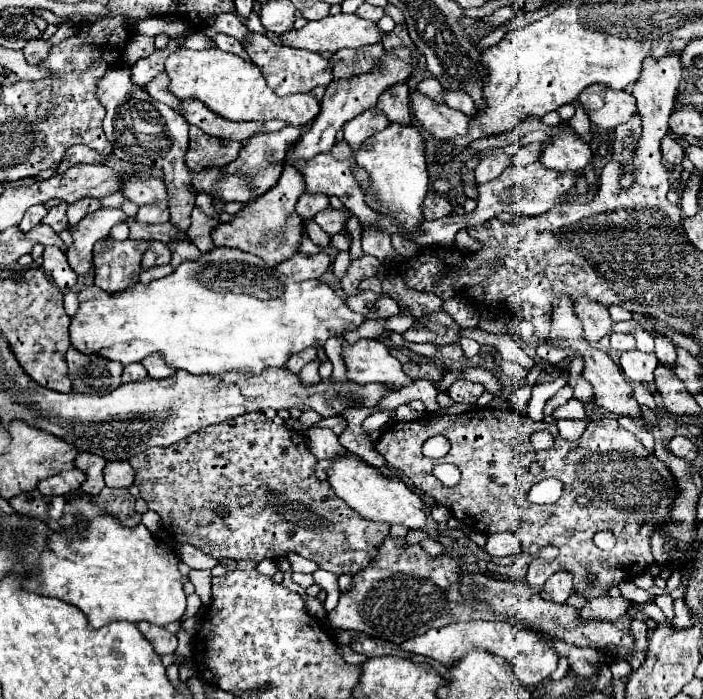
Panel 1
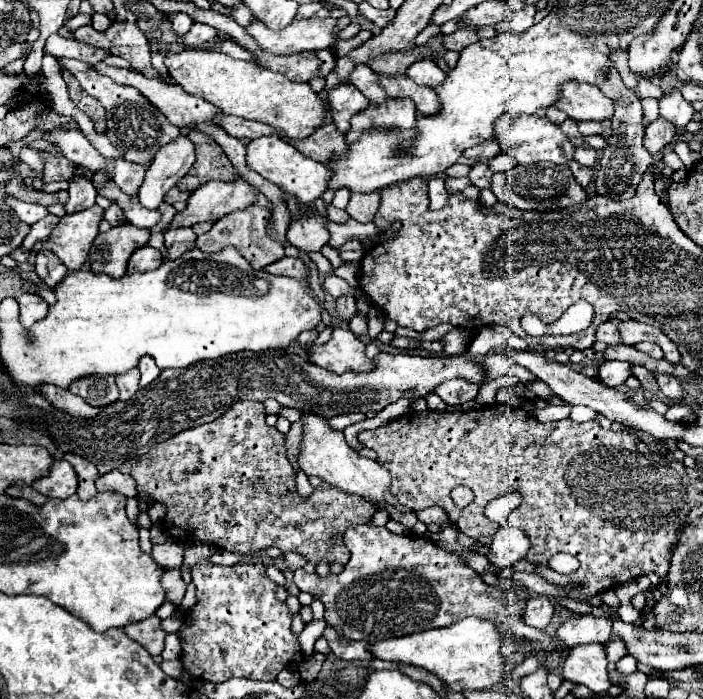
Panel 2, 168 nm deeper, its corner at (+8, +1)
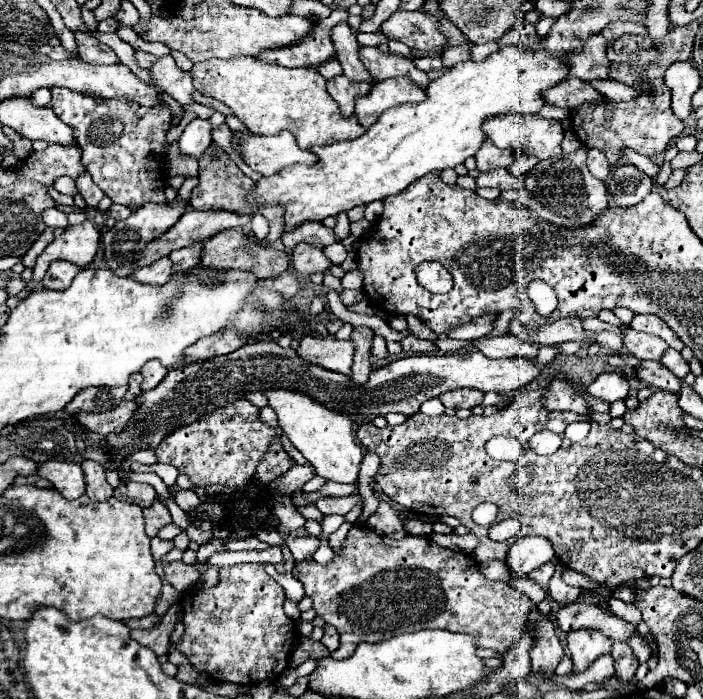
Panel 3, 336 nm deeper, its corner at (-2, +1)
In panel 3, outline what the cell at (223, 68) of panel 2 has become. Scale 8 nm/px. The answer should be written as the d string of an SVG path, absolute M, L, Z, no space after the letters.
M242 56L242 58L230 58L230 60L212 58L206 62L194 64L194 68L190 70L190 76L194 78L194 88L198 92L224 102L238 116L238 120L242 120L250 128L250 132L278 134L282 130L288 130L294 134L302 150L308 150L314 144L324 146L336 140L354 140L366 132L362 126L358 126L358 120L354 114L348 118L342 118L338 104L326 92L326 80L314 68L284 68L276 64L266 64L252 56Z

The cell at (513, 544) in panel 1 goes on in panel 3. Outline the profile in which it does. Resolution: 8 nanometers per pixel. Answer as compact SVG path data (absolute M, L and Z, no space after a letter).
M540 536L516 538L508 550L508 564L520 576L526 576L534 568L540 568L542 564L550 562L552 558L552 544Z

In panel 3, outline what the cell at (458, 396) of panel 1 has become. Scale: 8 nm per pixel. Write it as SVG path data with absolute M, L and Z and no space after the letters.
M460 388L460 390L452 390L452 392L444 392L440 396L440 402L446 406L446 408L468 408L472 410L474 406L482 404L484 400L484 392L478 392L478 390L472 390L472 388Z

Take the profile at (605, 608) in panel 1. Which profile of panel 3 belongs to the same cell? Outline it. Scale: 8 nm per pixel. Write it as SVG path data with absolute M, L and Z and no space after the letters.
M576 630L566 636L568 652L572 658L572 674L584 672L596 658L604 656L612 648L612 640L596 630Z

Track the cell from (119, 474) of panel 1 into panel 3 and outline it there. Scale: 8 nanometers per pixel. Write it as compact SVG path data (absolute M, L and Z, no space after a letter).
M122 482L116 490L114 490L114 498L118 500L124 500L124 502L130 502L130 504L136 504L140 508L148 508L154 498L156 498L156 492L150 484L138 484L138 482Z

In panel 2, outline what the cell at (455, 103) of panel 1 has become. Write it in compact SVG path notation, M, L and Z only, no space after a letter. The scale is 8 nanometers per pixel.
M418 60L408 68L408 78L420 86L438 88L446 80L446 74L432 60Z

